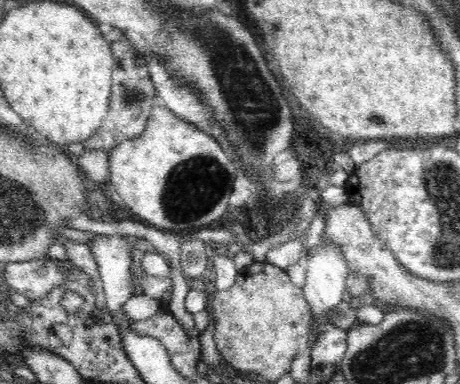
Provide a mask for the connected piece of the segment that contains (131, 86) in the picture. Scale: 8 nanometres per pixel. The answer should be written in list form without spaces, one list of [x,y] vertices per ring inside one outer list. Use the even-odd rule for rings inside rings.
[[[112,27],[103,36],[113,51],[114,59],[113,68],[111,68],[113,86],[111,98],[109,98],[109,110],[107,110],[107,116],[105,116],[103,124],[99,126],[99,130],[83,144],[84,150],[104,150],[109,153],[119,143],[143,134],[153,108],[152,102],[156,97],[156,90],[151,82],[143,55],[132,46],[123,31]]]

